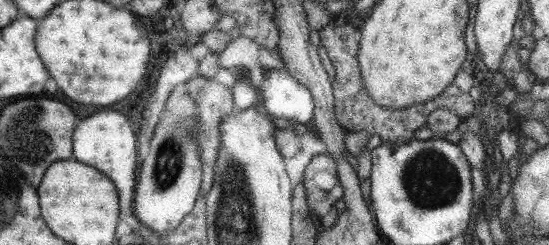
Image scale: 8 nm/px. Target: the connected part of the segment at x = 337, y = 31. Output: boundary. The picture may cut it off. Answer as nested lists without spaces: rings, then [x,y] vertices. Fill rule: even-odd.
[[[325,26],[318,31],[319,42],[324,46],[329,61],[335,74],[332,80],[333,109],[337,123],[344,129],[344,132],[358,132],[366,130],[371,135],[381,137],[382,142],[392,145],[406,144],[413,138],[412,133],[428,122],[428,116],[432,111],[448,109],[458,118],[464,118],[472,113],[474,101],[468,93],[460,91],[456,85],[450,84],[440,95],[428,102],[416,106],[406,106],[403,110],[390,110],[376,104],[369,93],[365,91],[364,81],[361,80],[360,66],[357,64],[358,36],[356,30],[350,26]]]

